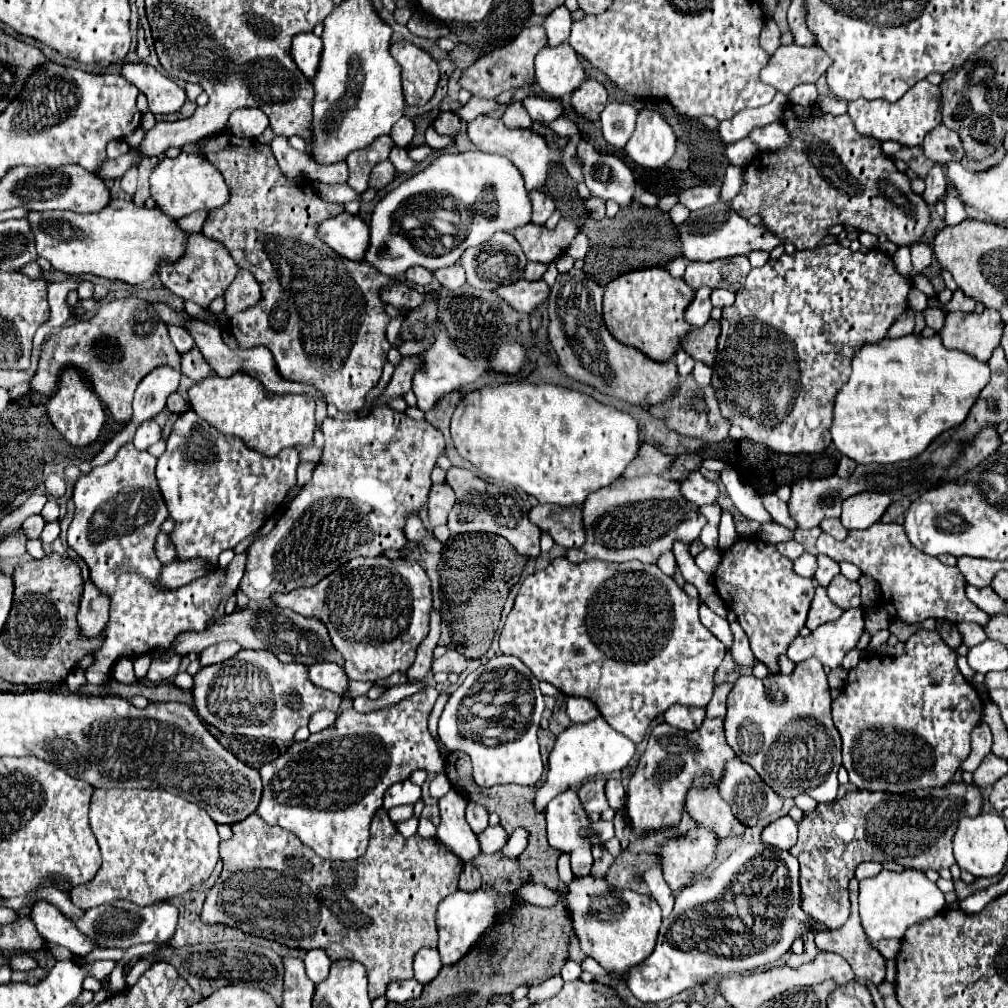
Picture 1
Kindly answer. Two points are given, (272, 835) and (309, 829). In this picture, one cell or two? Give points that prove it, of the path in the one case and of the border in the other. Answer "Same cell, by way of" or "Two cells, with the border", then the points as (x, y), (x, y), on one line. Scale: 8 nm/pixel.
Two cells, with the border (255, 813), (267, 824), (280, 826), (296, 834), (305, 846), (314, 850), (323, 858), (332, 861), (355, 860)

